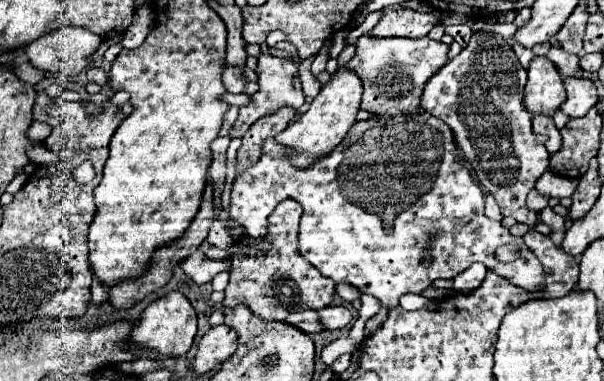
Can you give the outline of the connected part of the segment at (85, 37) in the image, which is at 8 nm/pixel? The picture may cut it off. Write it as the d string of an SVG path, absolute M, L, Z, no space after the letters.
M62 27L50 31L26 47L26 55L36 69L60 75L78 75L88 57L98 49L100 37L82 27Z

